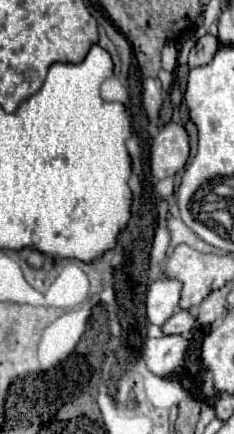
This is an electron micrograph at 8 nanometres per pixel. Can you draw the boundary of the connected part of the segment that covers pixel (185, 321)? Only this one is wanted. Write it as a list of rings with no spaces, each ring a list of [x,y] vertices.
[[[177,309],[175,315],[171,319],[167,319],[167,323],[163,325],[163,333],[167,335],[175,335],[175,333],[187,333],[197,325],[197,317],[191,311],[183,311]]]

